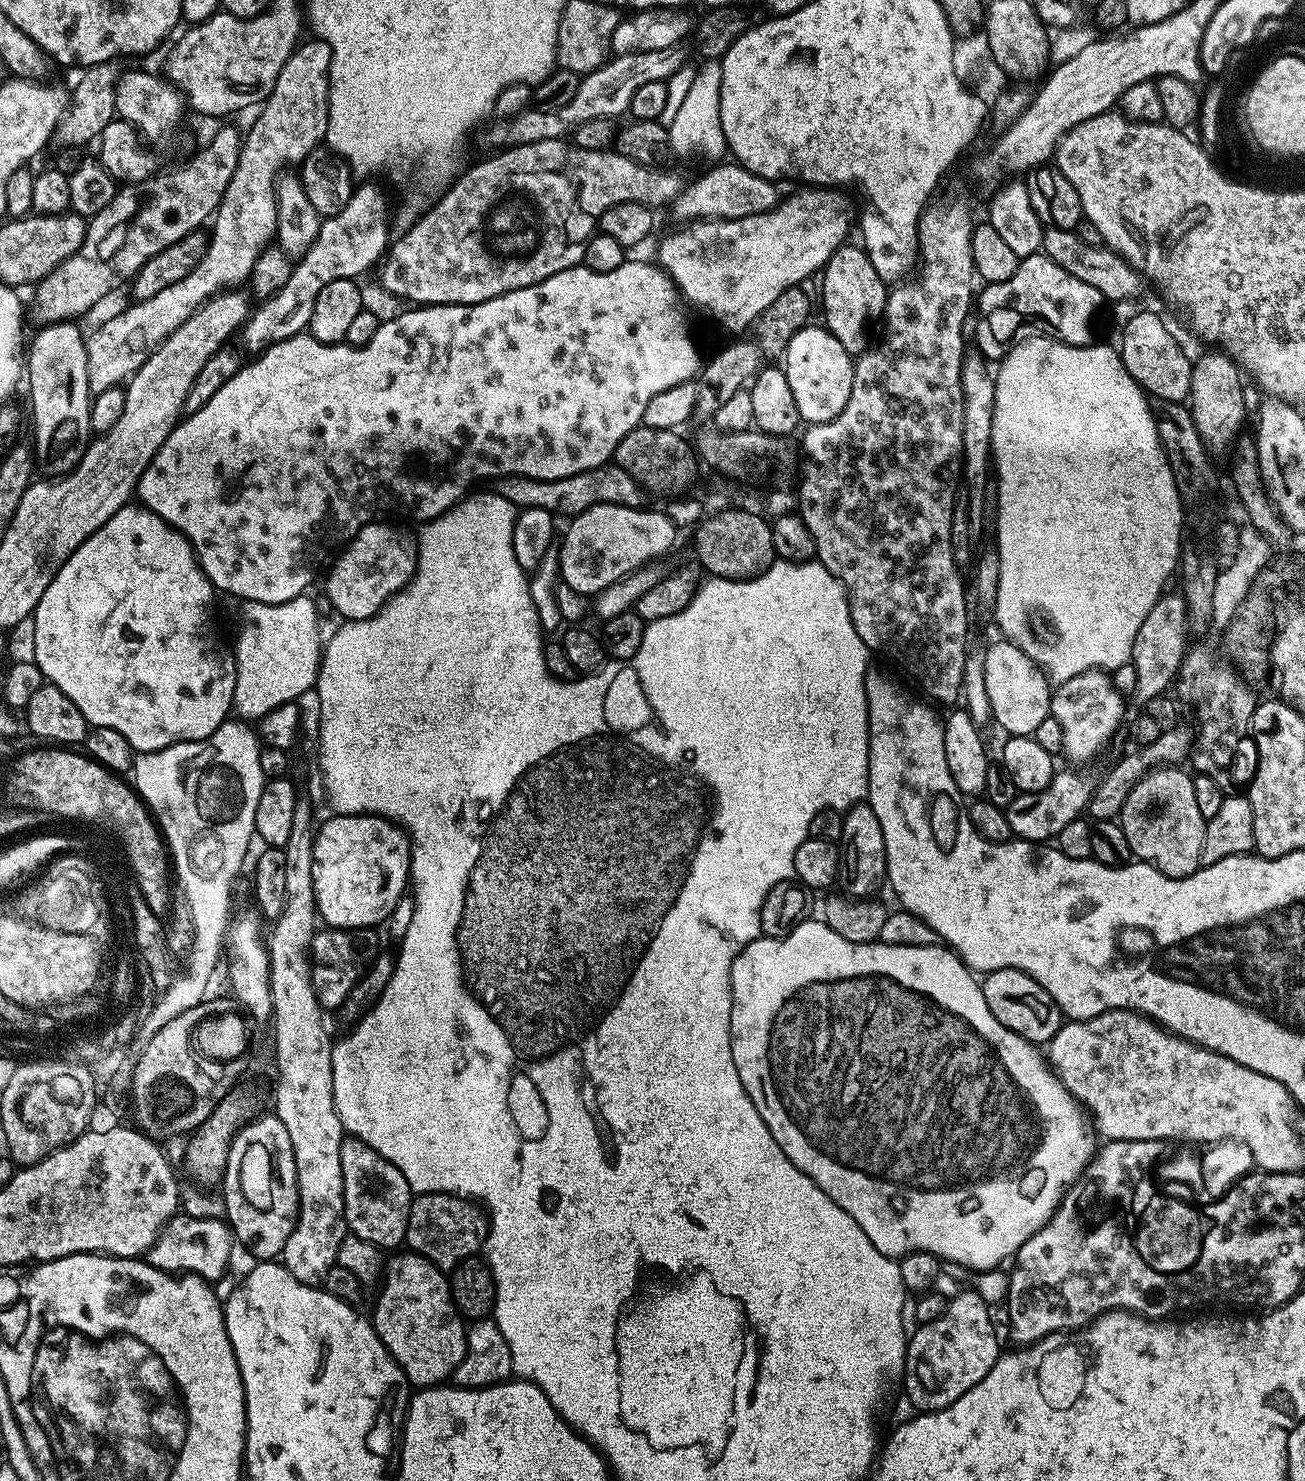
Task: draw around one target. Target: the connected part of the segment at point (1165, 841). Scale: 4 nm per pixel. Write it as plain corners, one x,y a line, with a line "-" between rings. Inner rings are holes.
1161,766
1145,772
1138,786
1130,790
1118,817
1133,857
1175,880
1186,878
1201,868
1206,823
1194,798
1192,776
1184,770
1180,766

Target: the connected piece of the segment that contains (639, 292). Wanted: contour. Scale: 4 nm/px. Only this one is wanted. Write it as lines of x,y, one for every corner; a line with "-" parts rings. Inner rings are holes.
628,258
622,266
618,266
618,270
609,272
595,272
583,266
567,268
534,286
510,290
481,304
429,304
409,307
409,312
400,312
393,320
385,319
381,322
374,338
370,338
370,342
360,348
354,348
347,342
323,344
311,334
291,336
264,349
253,359
256,360
253,364
245,363
200,410
185,415
182,422
177,423
166,442
162,442
158,454
154,454
154,458
140,476
135,495
143,507
158,514
170,527
178,528
184,533
184,537
192,543
192,549
196,551
196,561
200,563
200,569
217,593
229,592
237,601
244,602
244,546
248,546
252,540
256,540
256,536
260,536
260,532
256,532
256,526
250,526
250,522
260,520
260,526
264,526
264,522
268,520
266,514
274,500
282,502
284,506
290,504
290,478
280,474
282,466
288,466
286,436
296,434
302,426
308,426
308,420
352,420
352,426
356,426
362,434
386,434
390,438
396,438
398,442
412,444
416,448
434,448
434,464
444,468
434,468
432,482
420,480
418,484
406,484
402,490
404,502
412,510
407,519
412,522
427,522
459,504
469,495
468,487
483,476
525,476
535,480
557,480
570,478
570,474
582,474
582,470
594,470
594,466
609,463
615,457
616,447
620,445
622,438
626,438
630,430
641,427
646,406
650,398
654,398
654,394
662,394
662,390
670,390
670,386
695,381
701,373
702,359
700,360
700,352
696,349
696,340
692,337
692,328
688,325
684,308
686,309
686,304
680,295
680,289
659,263
647,264
644,260

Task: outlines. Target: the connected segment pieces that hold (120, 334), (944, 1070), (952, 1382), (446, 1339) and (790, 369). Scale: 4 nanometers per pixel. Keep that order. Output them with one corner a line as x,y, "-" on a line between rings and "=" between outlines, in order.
311,39
297,43
290,58
286,58
286,66
282,66
274,90
270,90
255,113
252,129
243,133
234,178
230,178
230,186
226,186
226,194
211,221
206,254
194,270
190,270
182,282
158,290
154,298
132,302
129,308
122,309
117,316
102,321
92,333
87,333
84,345
89,393
123,385
144,365
148,355
162,346
162,342
166,342
166,338
170,338
170,334
174,334
174,330
178,330
178,326
182,326
182,322
193,316
207,300
225,290
235,289
243,280
245,283
252,275
258,254
273,243
276,182
285,170
291,169
288,168
291,164
299,165
315,148
321,147
328,129
328,71
332,51
325,40
=
809,918
802,921
789,936
761,938
750,942
740,951
738,958
734,958
732,967
730,1050
734,1054
734,1066
738,1070
738,1078
742,1078
742,1086
746,1090
750,1102
754,1102
758,1114
762,1114
762,1122
766,1122
770,1134
774,1134
774,1142
778,1142
778,1146
782,1146
782,1154
786,1154
786,1158
790,1158
790,1162
794,1162
794,1166
798,1166
798,1170
802,1170
802,1174
809,1176
830,1199
838,1202
838,1206
842,1206
842,1210
846,1210
846,1214
850,1214
850,1218
854,1218
854,1222
858,1222
858,1226
862,1226
866,1238
870,1238
870,1242
874,1242
874,1246
878,1246
878,1250
882,1250
882,1254
893,1258
899,1258
911,1252
929,1252
940,1257
941,1261
948,1263
949,1260
952,1264
961,1264
964,1268
972,1268
973,1273
984,1272
988,1268
1001,1267
1005,1263
1003,1260
1011,1261
1015,1257
1016,1251
1030,1238
1034,1238
1034,1234
1038,1234
1038,1230
1042,1230
1046,1226
1046,1222
1050,1222
1050,1218
1058,1210
1058,1206
1063,1202
1072,1183
1086,1171
1089,1162
1098,1151
1098,1136
1094,1131
1094,1124
1089,1113
1056,1075
1052,1065
1048,1063
1045,1053
1026,1038
1014,1034
1014,1030
1006,1030
1006,1026
1002,1026
1002,1022
998,1022
998,1018
994,1018
994,1014
990,1014
990,1006
986,1006
981,981
977,979
972,969
964,965
963,960
951,948
941,946
939,943
926,946
906,946
883,942
855,944
846,942
846,938
842,938
842,934
834,934
834,930
830,930
830,926
820,918
=
967,1291
958,1293
956,1297
953,1295
949,1299
942,1318
934,1318
934,1322
919,1325
915,1329
917,1332
911,1333
908,1353
904,1359
902,1389
904,1388
905,1394
908,1395
909,1402
921,1413
937,1412
962,1398
962,1394
966,1394
970,1386
982,1382
982,1378
990,1374
994,1362
1002,1355
1000,1340
996,1337
995,1326
992,1325
993,1309
976,1291
=
404,1250
396,1255
400,1254
401,1256
394,1257
392,1261
389,1259
383,1265
382,1283
379,1285
380,1297
376,1300
376,1309
370,1312
372,1327
376,1329
378,1338
386,1346
386,1350
404,1371
409,1385
417,1389
440,1386
451,1377
458,1362
462,1362
462,1358
467,1354
466,1320
452,1300
449,1277
416,1252
=
809,326
798,330
798,334
790,338
790,346
786,346
782,357
786,382
790,382
794,403
805,425
830,422
842,414
846,402
850,402
856,369
854,357
846,350
846,346
842,346
842,342
838,342
838,338
834,338
827,327
819,327

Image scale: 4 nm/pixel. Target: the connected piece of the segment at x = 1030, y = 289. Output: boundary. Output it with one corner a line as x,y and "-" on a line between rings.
1045,254
1021,259
1018,270
1014,270
1006,282
984,284
981,289
978,292
980,321
976,324
975,347
989,361
1004,359
1009,349
1008,328
1016,328
1019,324
1029,324
1032,330
1039,330
1066,344
1093,343
1092,319
1102,305
1100,292
1082,282
1081,278
1074,278

